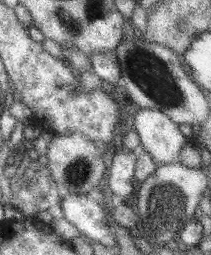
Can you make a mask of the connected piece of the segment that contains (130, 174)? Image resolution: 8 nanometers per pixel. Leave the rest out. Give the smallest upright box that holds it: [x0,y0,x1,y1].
[109,149,138,202]

